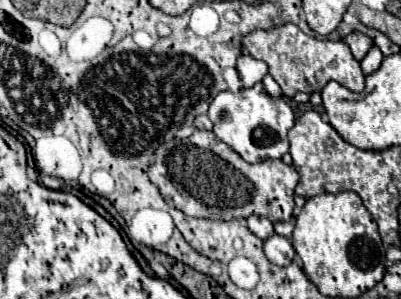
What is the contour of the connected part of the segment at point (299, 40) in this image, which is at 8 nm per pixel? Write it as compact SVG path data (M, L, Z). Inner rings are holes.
M288 22L270 30L250 32L242 40L242 46L250 56L264 60L270 66L270 76L280 84L286 98L292 98L296 92L320 92L330 80L344 84L352 92L364 90L364 74L360 62L352 56L344 40L320 40L304 34L296 24Z

